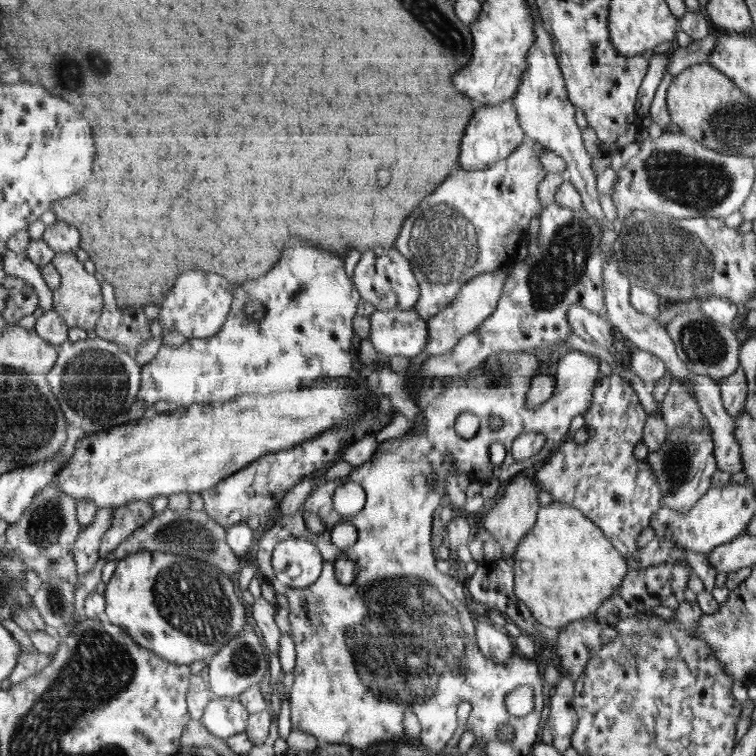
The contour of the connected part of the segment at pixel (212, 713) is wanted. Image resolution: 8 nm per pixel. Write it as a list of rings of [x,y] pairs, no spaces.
[[[213,698],[202,718],[211,734],[227,740],[240,735],[247,728],[248,709],[239,698]]]

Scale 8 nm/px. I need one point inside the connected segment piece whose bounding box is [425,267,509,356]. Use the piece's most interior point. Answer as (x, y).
(477, 301)

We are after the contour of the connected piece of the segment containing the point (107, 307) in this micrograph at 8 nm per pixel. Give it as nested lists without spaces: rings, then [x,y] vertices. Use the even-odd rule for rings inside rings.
[[[103,282],[102,292],[104,296],[104,309],[95,328],[97,336],[117,343],[135,356],[138,350],[148,342],[148,340],[154,338],[153,334],[151,334],[151,320],[147,318],[147,314],[145,314],[145,310],[143,310],[143,305],[121,308],[116,301],[115,288],[111,286],[111,284]]]

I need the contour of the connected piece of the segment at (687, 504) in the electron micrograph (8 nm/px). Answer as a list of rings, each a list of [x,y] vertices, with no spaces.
[[[688,422],[686,427],[681,424],[681,427],[666,429],[665,438],[663,444],[657,450],[649,451],[645,459],[649,459],[649,464],[656,470],[663,505],[673,510],[689,510],[709,488],[709,478],[716,469],[711,429],[706,422],[697,427]]]

